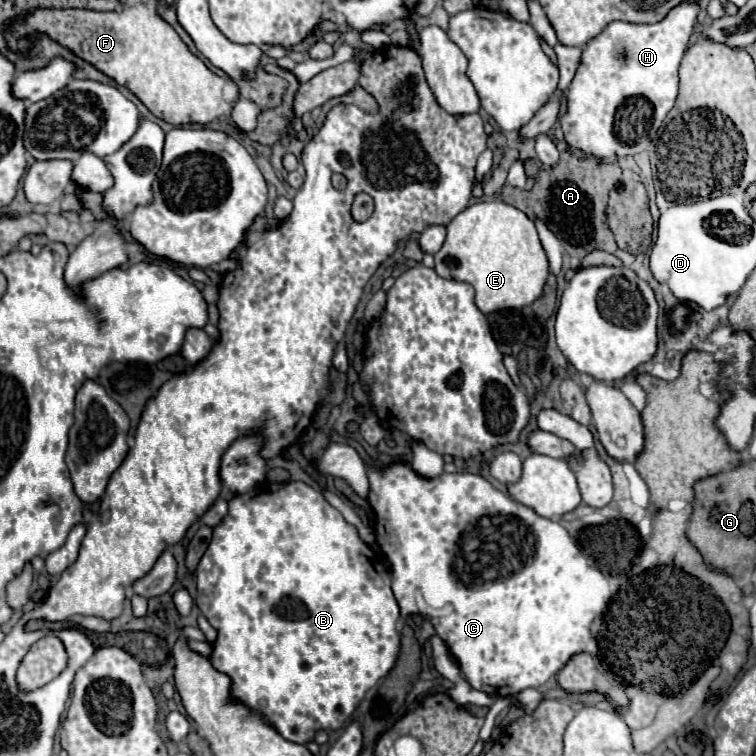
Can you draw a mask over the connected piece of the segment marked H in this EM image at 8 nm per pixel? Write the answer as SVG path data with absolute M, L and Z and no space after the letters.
M681 3L669 11L669 15L653 25L633 25L623 21L613 21L603 33L591 39L581 57L581 65L567 93L567 113L561 117L561 127L565 141L571 147L577 147L585 153L591 153L599 159L615 159L641 153L651 147L651 141L657 137L665 115L671 111L677 97L677 69L687 49L687 43L693 35L695 19L699 7L697 3Z

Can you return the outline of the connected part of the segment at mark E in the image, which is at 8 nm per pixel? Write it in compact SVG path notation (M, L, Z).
M477 201L475 205L461 211L451 225L447 225L447 239L443 247L435 253L435 271L445 279L465 281L475 287L475 305L481 313L493 313L499 309L521 309L531 305L543 291L545 279L549 275L547 255L541 247L535 223L517 207L501 201Z

